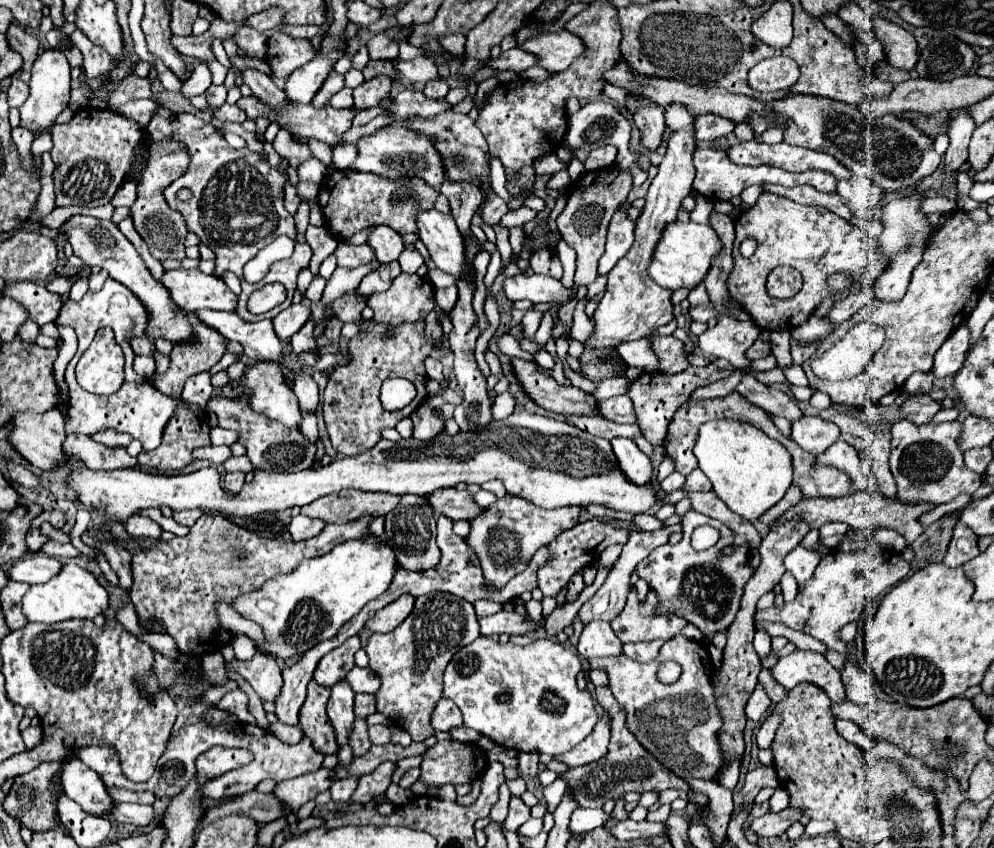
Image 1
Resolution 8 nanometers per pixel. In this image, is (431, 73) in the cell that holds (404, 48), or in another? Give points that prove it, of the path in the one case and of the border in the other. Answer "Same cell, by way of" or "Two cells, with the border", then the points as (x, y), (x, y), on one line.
Two cells, with the border (398, 59), (412, 60), (420, 56), (428, 56), (430, 54)

